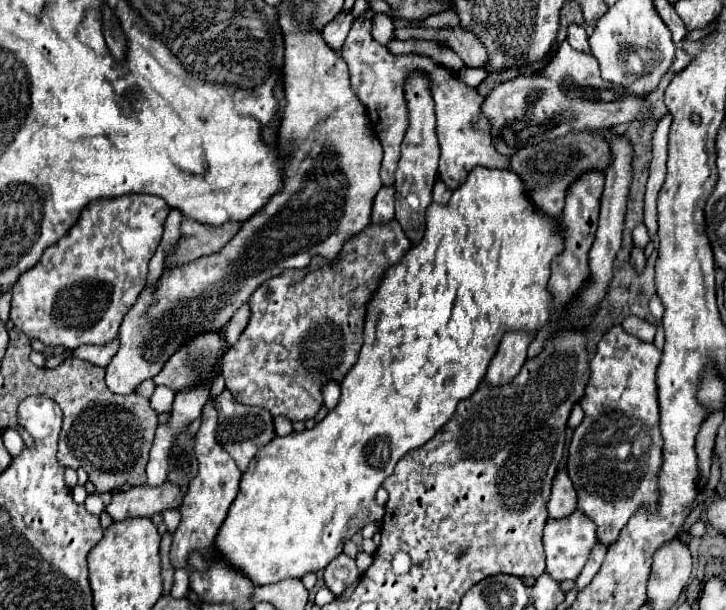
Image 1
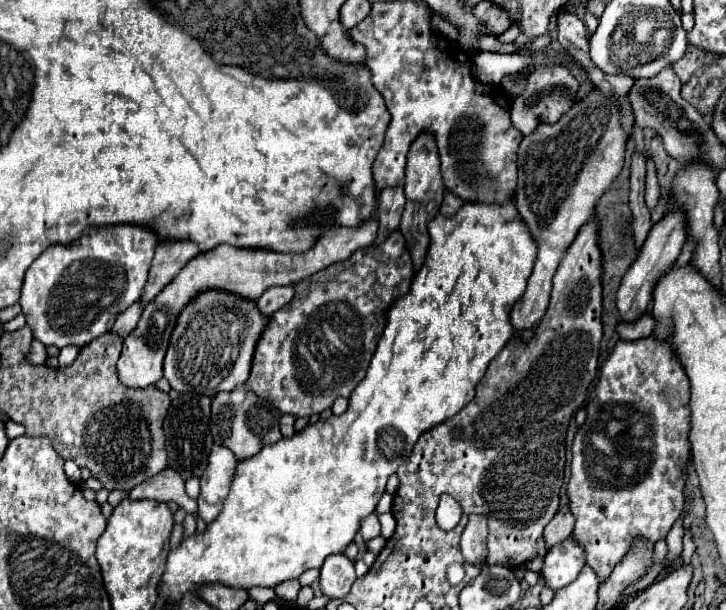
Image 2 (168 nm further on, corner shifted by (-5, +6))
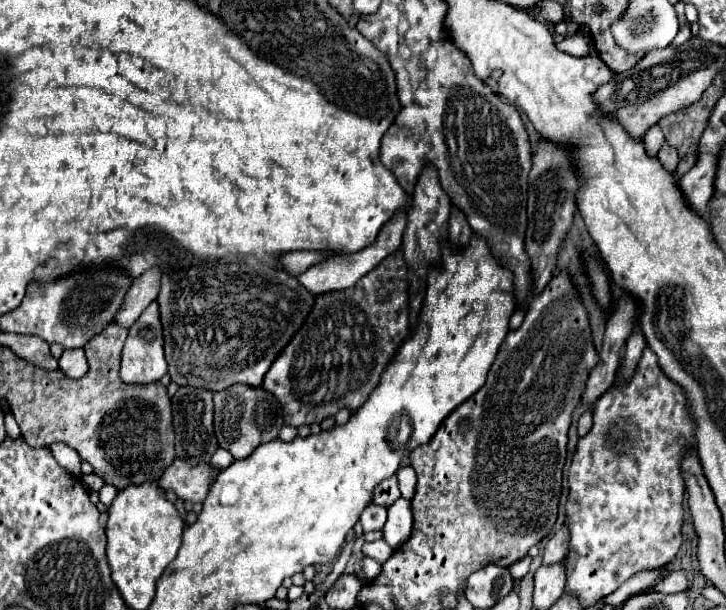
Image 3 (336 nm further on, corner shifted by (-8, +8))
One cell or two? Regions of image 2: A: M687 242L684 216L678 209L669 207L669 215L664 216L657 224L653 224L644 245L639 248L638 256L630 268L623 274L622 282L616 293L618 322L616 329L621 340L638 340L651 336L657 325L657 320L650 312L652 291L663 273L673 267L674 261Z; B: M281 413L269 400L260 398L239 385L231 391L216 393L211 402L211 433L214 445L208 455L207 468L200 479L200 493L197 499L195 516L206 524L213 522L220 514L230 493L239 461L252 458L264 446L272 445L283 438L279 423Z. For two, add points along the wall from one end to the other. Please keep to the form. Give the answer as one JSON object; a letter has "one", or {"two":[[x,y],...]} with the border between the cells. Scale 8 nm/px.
{"A":{"two":[[649,312],[644,312],[631,321],[620,321]]},"B":{"two":[[214,444],[225,445],[238,461]]}}

